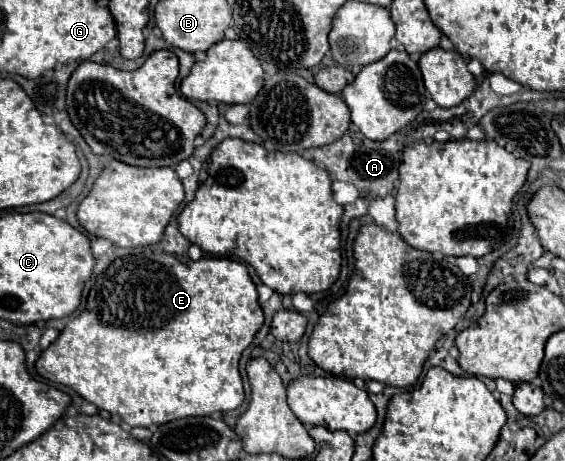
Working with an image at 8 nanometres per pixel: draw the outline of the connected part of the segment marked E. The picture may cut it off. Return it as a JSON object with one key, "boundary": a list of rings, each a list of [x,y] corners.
{"boundary":[[[136,252],[130,256],[116,258],[94,282],[94,286],[88,292],[86,298],[86,310],[72,318],[60,336],[46,348],[42,350],[40,358],[36,360],[36,372],[56,384],[64,384],[78,392],[86,402],[94,404],[98,410],[106,410],[108,414],[116,414],[122,418],[124,424],[128,426],[158,426],[166,424],[174,418],[188,418],[188,416],[208,416],[214,412],[226,412],[234,410],[244,402],[244,386],[242,378],[238,372],[238,360],[244,352],[244,348],[252,342],[254,334],[260,330],[264,324],[264,312],[258,304],[258,292],[256,286],[252,284],[248,270],[242,262],[228,260],[228,258],[218,258],[218,256],[204,256],[202,260],[190,260],[188,256],[174,256],[174,254],[150,254],[150,252]]]}

